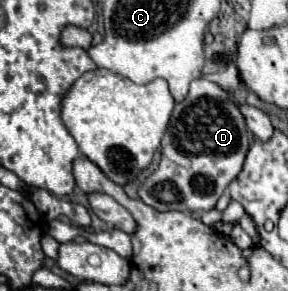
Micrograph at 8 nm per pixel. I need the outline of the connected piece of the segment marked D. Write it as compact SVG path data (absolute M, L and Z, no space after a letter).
M197 78L191 82L185 100L173 108L161 142L161 164L139 188L139 198L161 212L207 212L215 208L215 202L227 190L229 182L241 172L249 146L251 136L239 102L219 84Z

